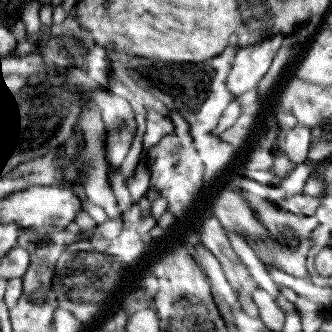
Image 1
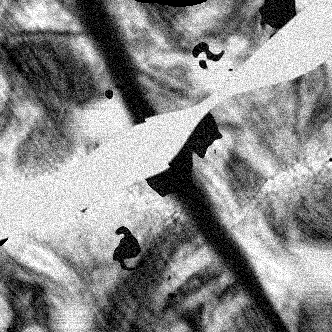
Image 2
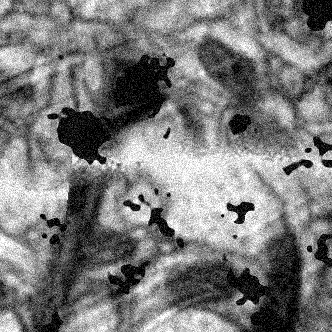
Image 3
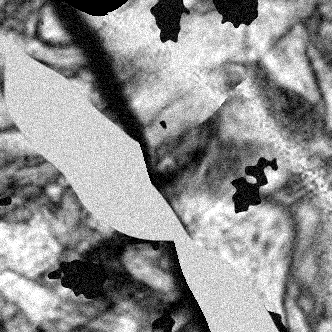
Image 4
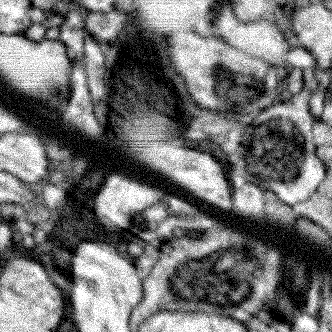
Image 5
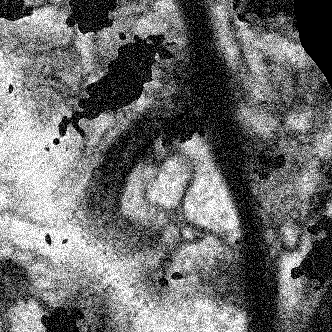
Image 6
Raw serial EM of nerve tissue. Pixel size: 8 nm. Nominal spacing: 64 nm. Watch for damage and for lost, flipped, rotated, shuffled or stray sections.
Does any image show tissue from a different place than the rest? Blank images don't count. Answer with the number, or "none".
1

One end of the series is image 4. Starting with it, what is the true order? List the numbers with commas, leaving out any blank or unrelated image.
4, 6, 3, 2, 5

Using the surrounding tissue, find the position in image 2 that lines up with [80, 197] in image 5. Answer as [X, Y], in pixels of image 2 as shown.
[123, 301]

